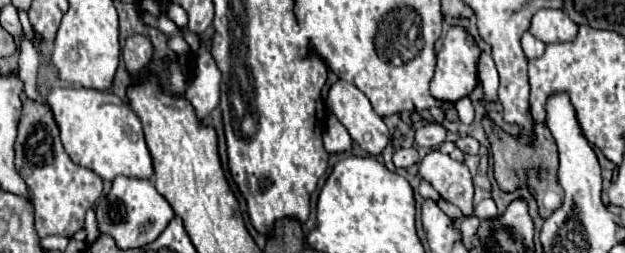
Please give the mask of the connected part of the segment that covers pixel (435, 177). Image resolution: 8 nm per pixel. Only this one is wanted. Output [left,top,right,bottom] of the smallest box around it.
[419,151,473,217]

